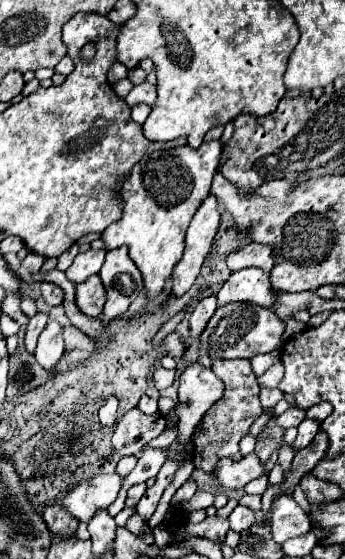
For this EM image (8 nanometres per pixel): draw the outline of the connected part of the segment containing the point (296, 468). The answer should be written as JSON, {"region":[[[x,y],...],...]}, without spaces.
{"region":[[[319,432],[307,448],[303,448],[295,454],[289,472],[285,472],[283,482],[279,484],[279,496],[281,494],[291,494],[293,496],[293,488],[297,486],[301,476],[313,470],[313,466],[325,456],[325,450],[327,450],[327,434]]]}

